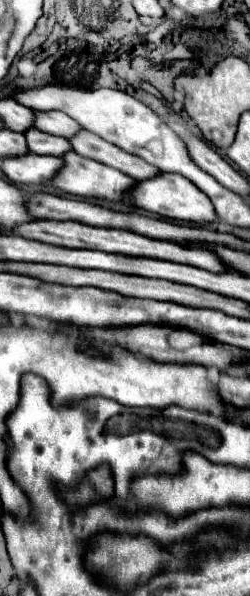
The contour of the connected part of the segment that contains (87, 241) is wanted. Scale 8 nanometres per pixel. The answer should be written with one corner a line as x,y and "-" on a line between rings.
40,219
34,223
26,223
16,229
18,235
26,239
36,239
42,243
50,245
62,245
70,249
98,249
106,253
122,253
122,255
134,255
134,257
152,257
152,259
164,259
164,261
178,261
184,265
194,265
198,269
208,269
214,273
226,271
226,267
220,263
218,257
214,257
210,251
198,251
198,249
186,249
184,245
172,243
172,241
158,241
150,239
144,235
138,235
134,231
126,229
106,229
106,227
92,227
92,225
82,225
78,221
48,221

